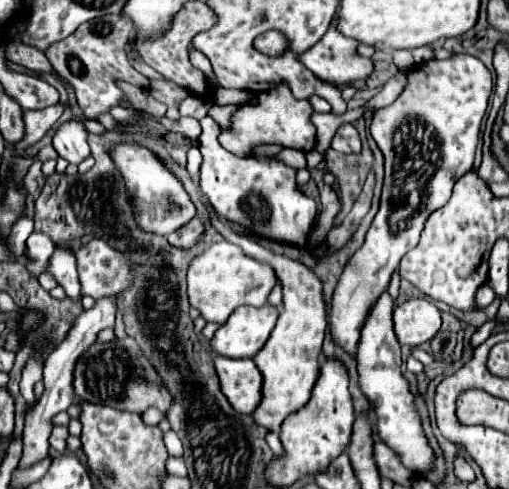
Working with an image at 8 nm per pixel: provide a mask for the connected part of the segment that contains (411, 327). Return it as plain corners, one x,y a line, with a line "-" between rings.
409,299
395,307
393,321
399,343
417,347
435,337
441,327
441,313
427,299

